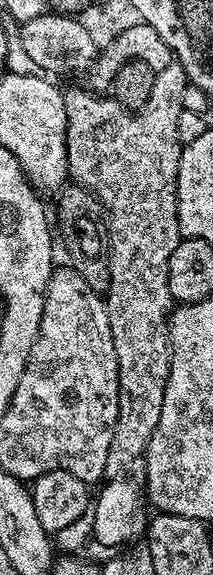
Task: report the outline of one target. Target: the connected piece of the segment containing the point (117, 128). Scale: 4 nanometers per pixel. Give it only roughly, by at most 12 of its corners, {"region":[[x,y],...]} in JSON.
{"region":[[63,91],[68,173],[104,205],[118,420],[89,509],[130,530],[168,383],[178,118]]}

